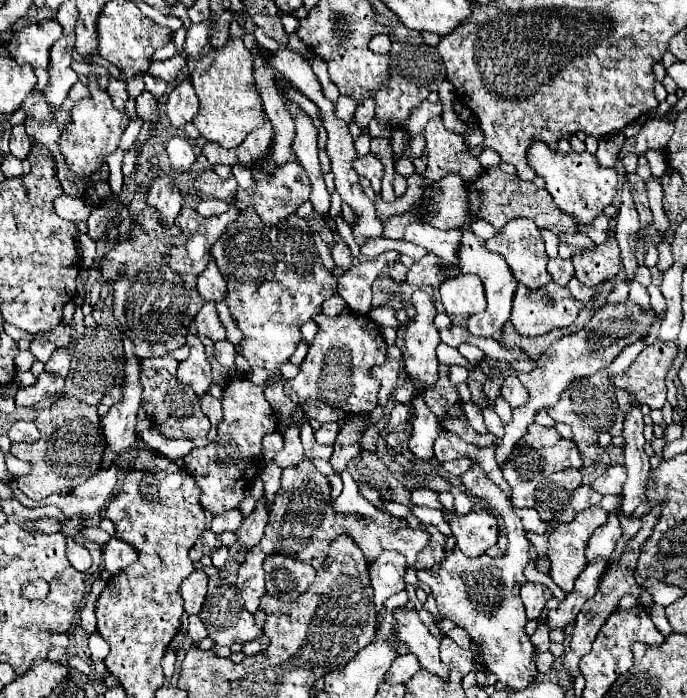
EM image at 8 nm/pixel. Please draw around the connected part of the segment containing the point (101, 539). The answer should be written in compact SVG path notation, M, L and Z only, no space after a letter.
M87 526L87 528L83 528L83 538L91 540L91 542L97 542L101 546L105 546L111 540L111 536L105 530L101 530L99 526Z

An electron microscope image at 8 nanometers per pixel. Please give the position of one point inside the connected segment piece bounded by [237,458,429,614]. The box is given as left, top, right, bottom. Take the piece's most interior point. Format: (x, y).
(302, 524)

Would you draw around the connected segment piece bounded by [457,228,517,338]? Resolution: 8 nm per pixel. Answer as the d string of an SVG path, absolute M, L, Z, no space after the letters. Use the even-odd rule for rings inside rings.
M463 228L463 236L459 242L459 250L457 250L457 258L459 258L459 268L461 272L469 272L469 274L477 274L485 286L485 294L487 294L487 308L475 316L471 316L467 320L467 330L471 334L477 336L487 336L487 338L499 338L501 336L501 328L503 324L509 320L511 314L511 300L517 288L517 280L511 274L505 258L497 252L491 252L485 248L485 242L479 240L471 228Z

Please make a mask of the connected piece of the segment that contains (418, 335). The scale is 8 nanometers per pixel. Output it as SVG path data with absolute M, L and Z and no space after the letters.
M415 290L415 294L413 294L413 306L415 306L415 310L417 310L415 320L409 324L409 328L399 330L399 332L397 332L397 340L395 340L397 348L401 348L403 358L405 358L405 360L403 360L403 362L405 362L405 366L403 366L403 370L405 370L405 380L403 380L401 386L397 386L397 390L395 390L395 394L393 394L393 400L399 402L399 404L403 404L403 406L407 406L407 408L409 408L409 414L413 412L413 398L415 398L417 394L427 392L429 388L433 388L435 382L439 380L439 374L437 374L439 362L437 362L437 356L435 356L435 348L437 348L437 344L441 342L439 332L437 332L437 328L433 326L433 316L437 314L437 308L435 308L431 296L429 296L427 292L423 292L423 290Z

